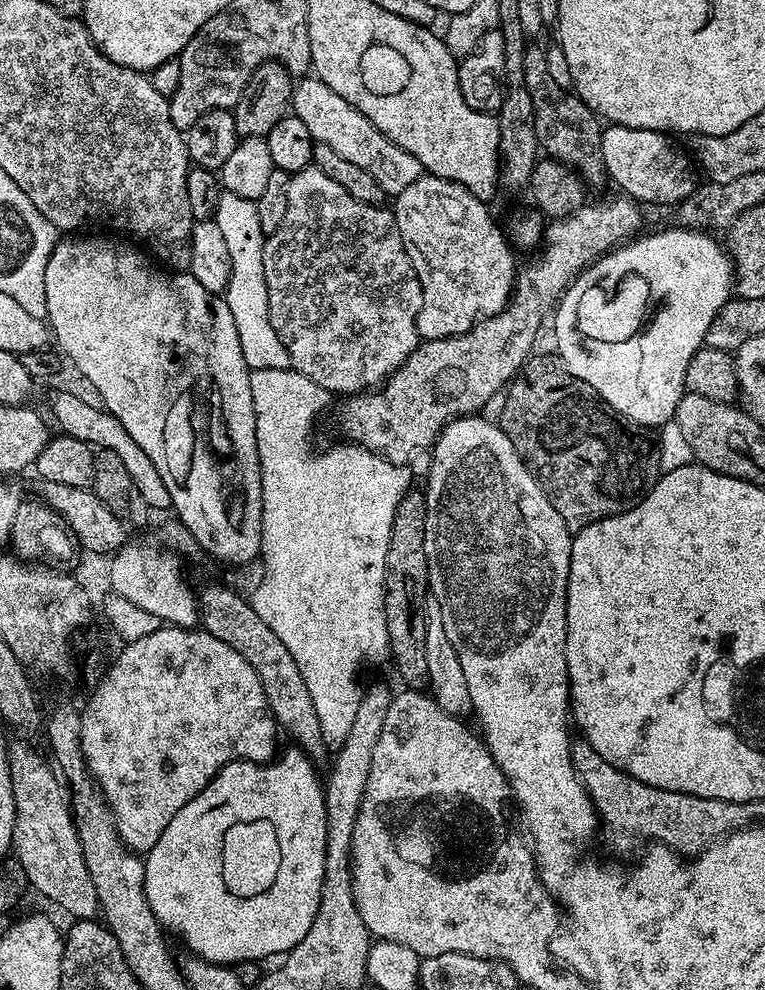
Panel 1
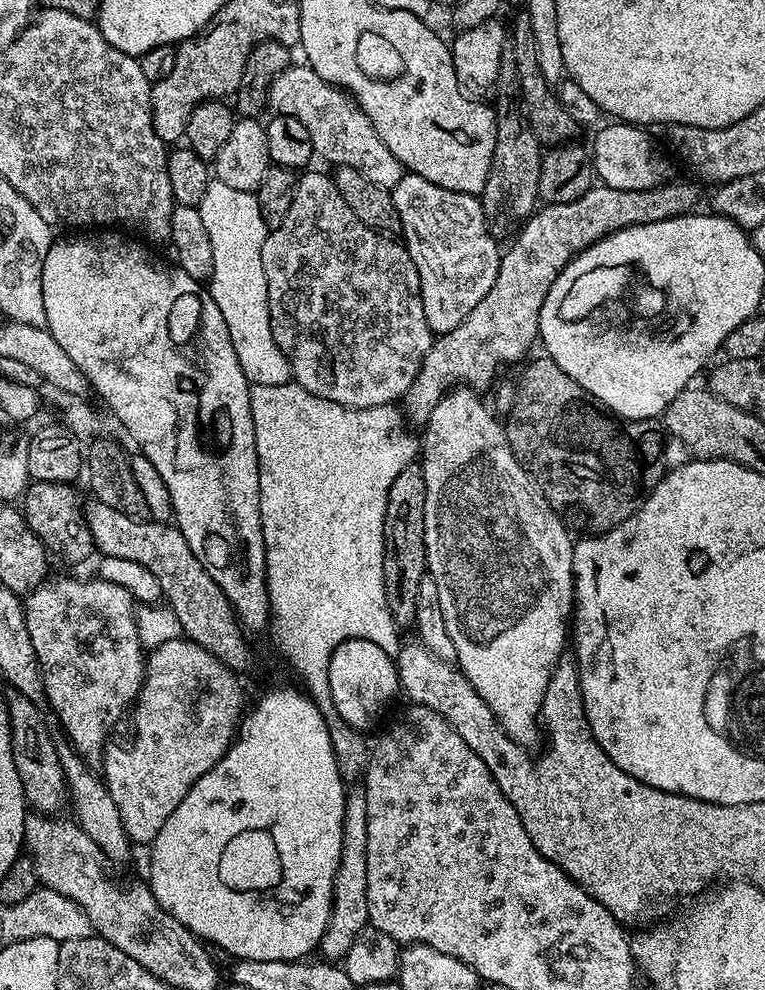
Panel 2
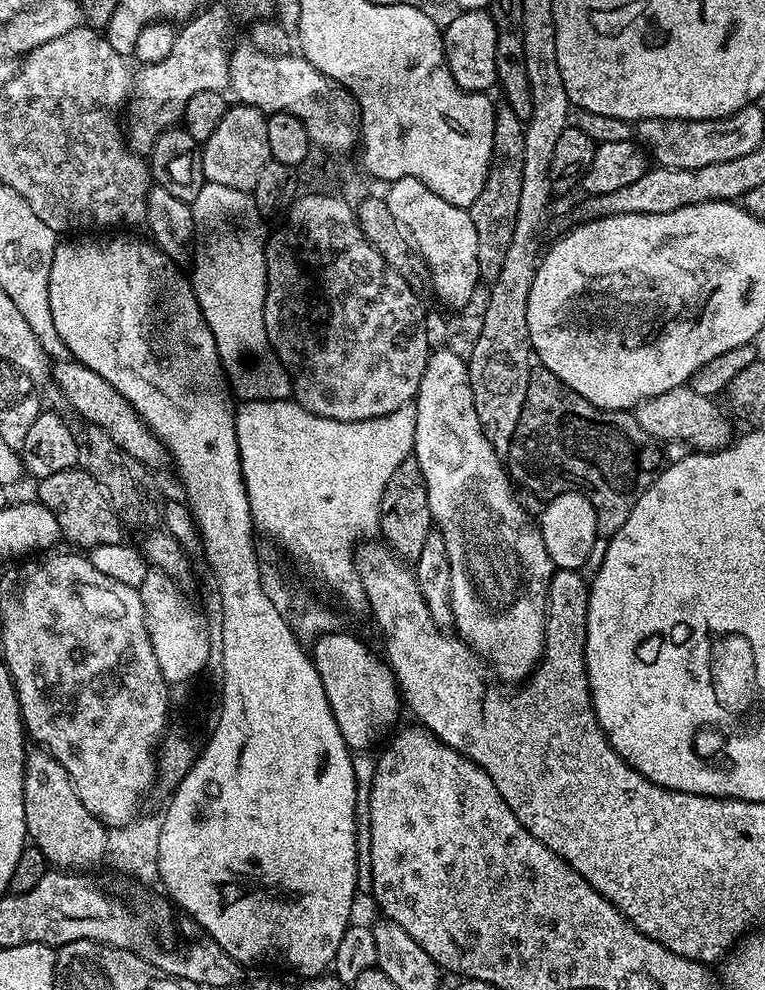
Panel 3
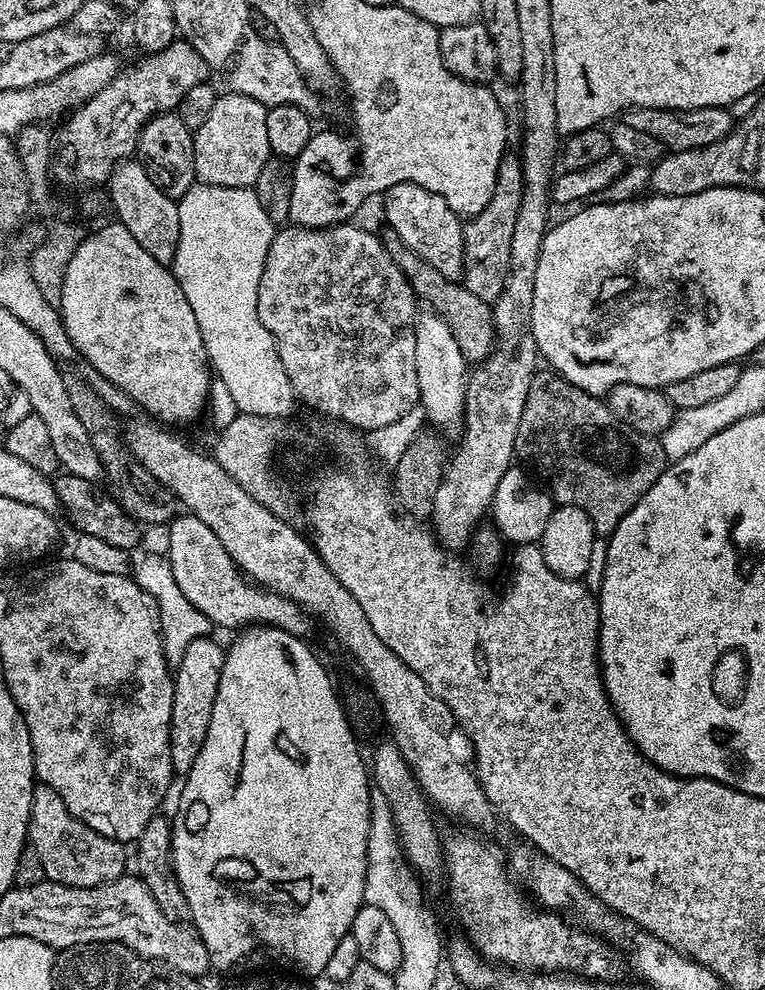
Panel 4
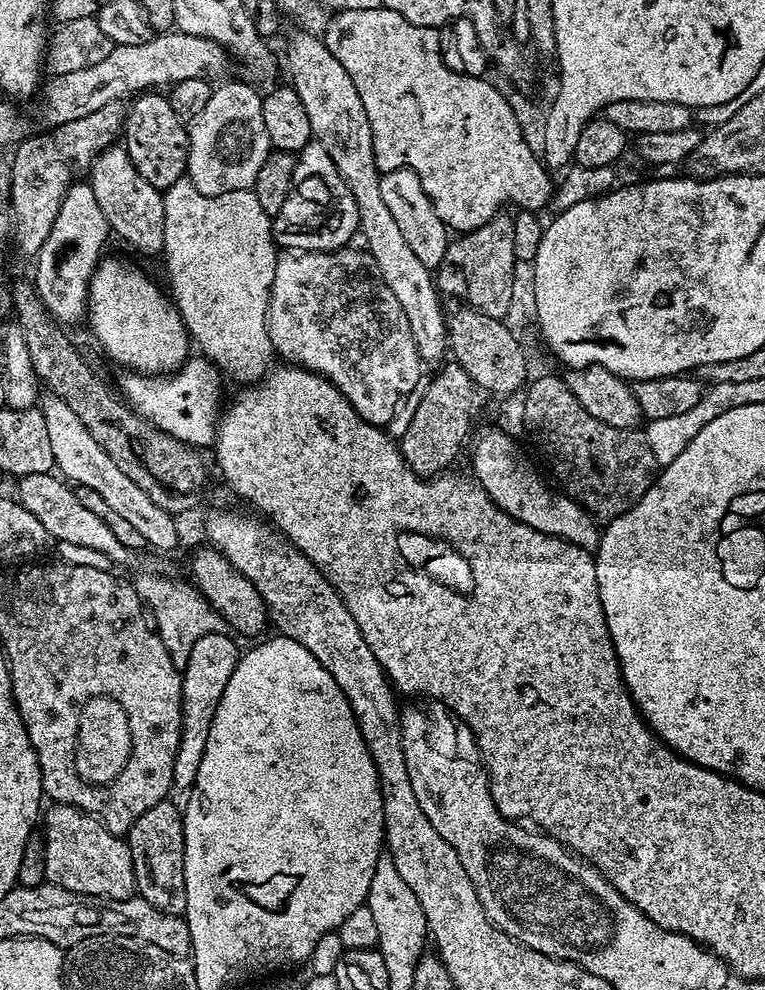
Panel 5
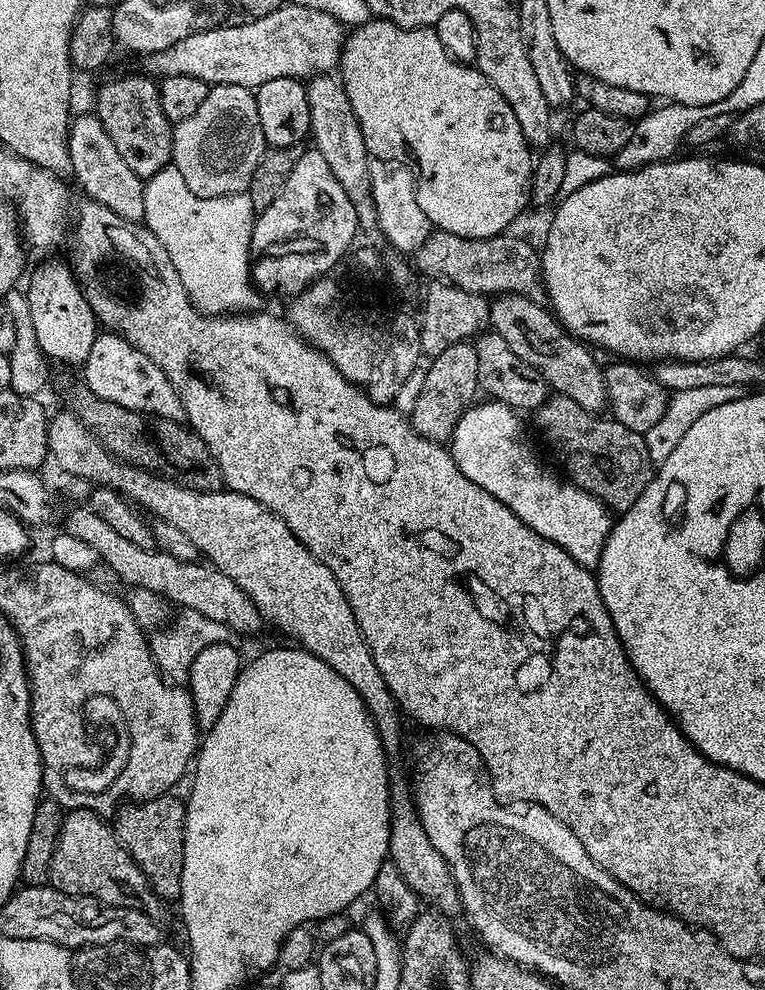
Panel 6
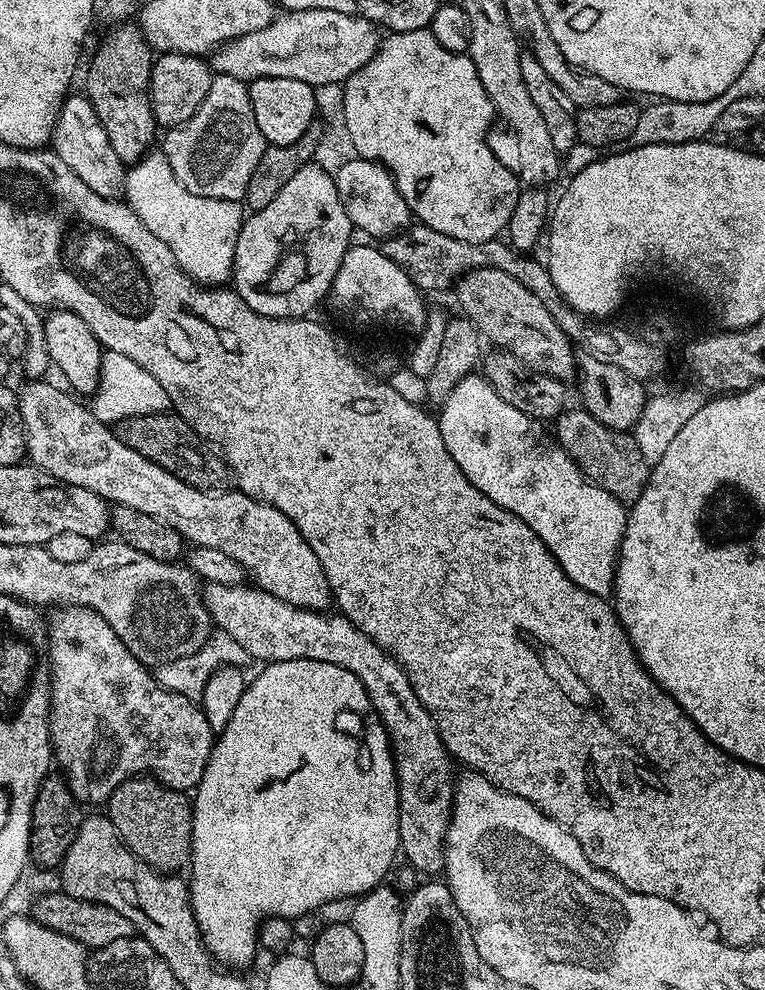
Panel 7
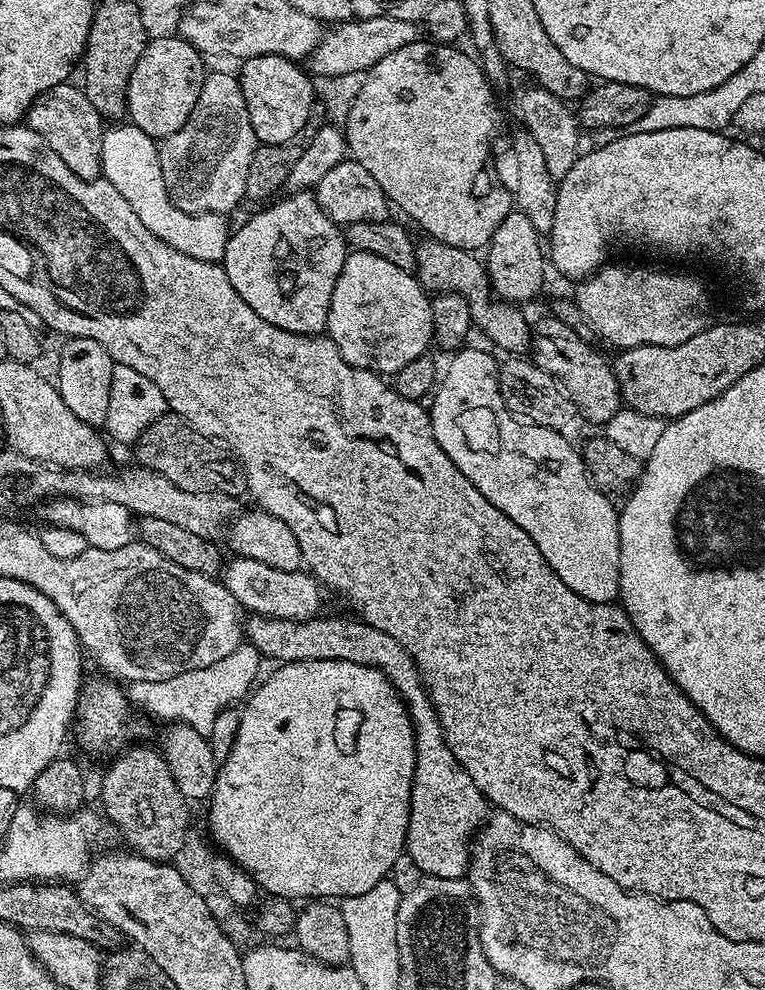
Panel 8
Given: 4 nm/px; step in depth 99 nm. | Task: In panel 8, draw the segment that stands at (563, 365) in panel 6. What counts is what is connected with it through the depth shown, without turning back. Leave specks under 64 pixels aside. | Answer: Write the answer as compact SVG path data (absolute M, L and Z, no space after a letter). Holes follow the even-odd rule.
M424 238L416 244L416 263L414 275L421 286L432 294L453 292L466 302L472 311L472 323L481 328L500 348L505 348L508 354L520 354L531 340L534 332L528 329L528 320L519 312L517 305L497 298L488 279L488 269L482 263L475 251L466 248L452 248L440 240Z

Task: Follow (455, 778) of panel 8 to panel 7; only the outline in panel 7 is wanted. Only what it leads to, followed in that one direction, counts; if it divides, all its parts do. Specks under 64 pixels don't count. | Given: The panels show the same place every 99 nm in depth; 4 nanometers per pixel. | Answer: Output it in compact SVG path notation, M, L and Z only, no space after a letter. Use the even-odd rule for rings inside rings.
M206 582L201 589L204 604L213 625L246 650L259 662L290 662L313 660L330 662L350 670L362 682L372 709L388 731L392 755L396 757L396 781L400 799L398 834L400 852L413 864L415 871L443 873L444 839L452 817L452 767L454 761L436 729L434 718L418 702L404 667L388 649L378 646L374 638L354 626L342 614L328 617L323 611L299 608L274 598L274 594L244 584L224 585Z

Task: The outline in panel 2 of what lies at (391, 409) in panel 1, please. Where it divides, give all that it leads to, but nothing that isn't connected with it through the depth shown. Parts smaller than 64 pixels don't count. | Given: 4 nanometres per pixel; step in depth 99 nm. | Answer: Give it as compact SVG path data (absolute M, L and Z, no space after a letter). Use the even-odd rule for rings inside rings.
M674 180L648 190L593 186L574 202L544 204L533 212L519 225L516 241L503 249L498 278L490 286L490 294L454 330L441 332L433 339L410 390L402 397L405 417L413 425L423 426L445 392L457 386L481 390L495 378L500 364L519 365L529 355L532 343L537 343L542 302L554 278L583 248L604 240L611 232L686 216L695 209L692 207L700 200L699 190L684 180Z

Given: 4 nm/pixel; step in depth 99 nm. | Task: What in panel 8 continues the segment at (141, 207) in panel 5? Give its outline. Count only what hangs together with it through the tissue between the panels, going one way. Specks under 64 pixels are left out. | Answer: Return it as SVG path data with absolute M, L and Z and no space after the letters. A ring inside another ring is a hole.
M65 82L46 90L28 109L26 124L48 143L50 150L54 150L70 170L74 170L74 174L78 174L78 178L101 179L100 151L106 128L83 87L76 85L75 88L72 82Z

